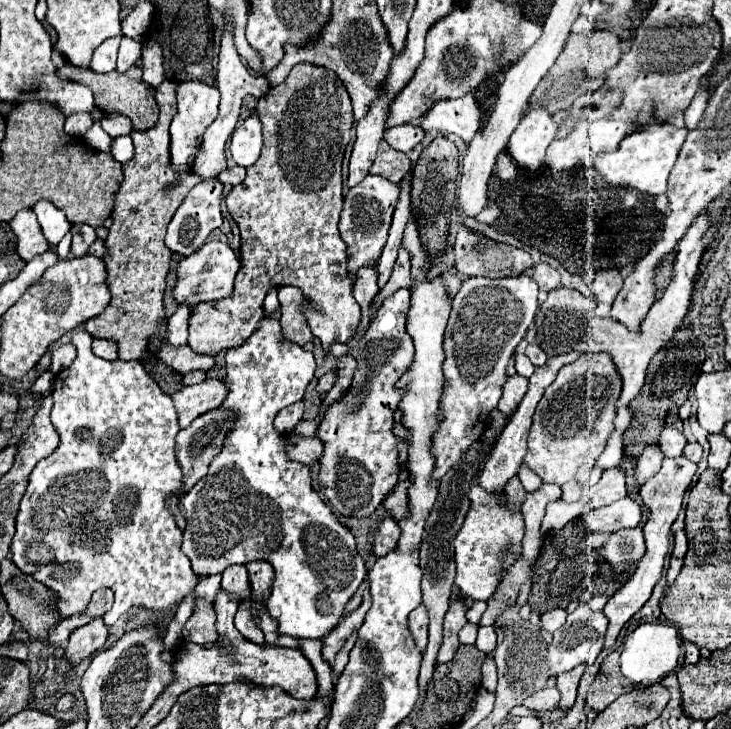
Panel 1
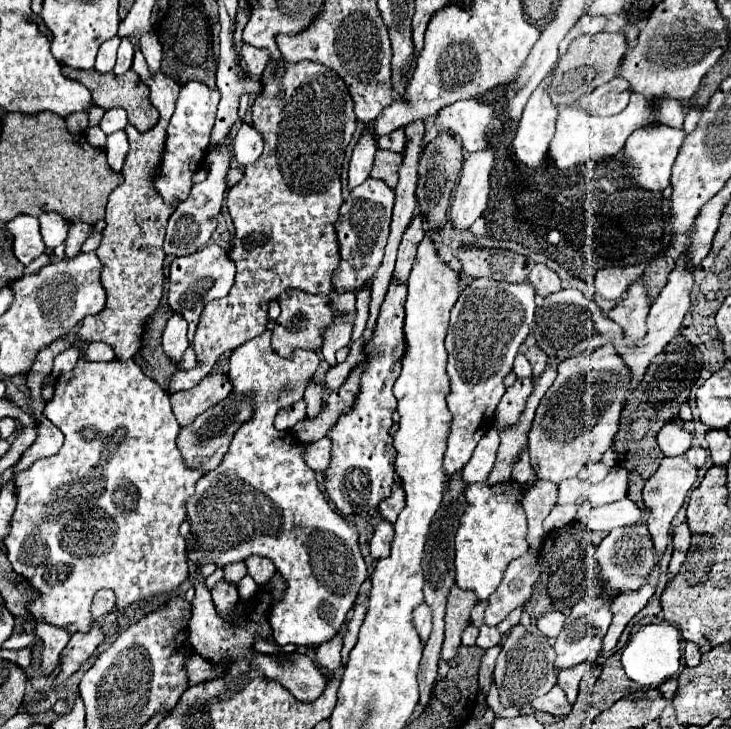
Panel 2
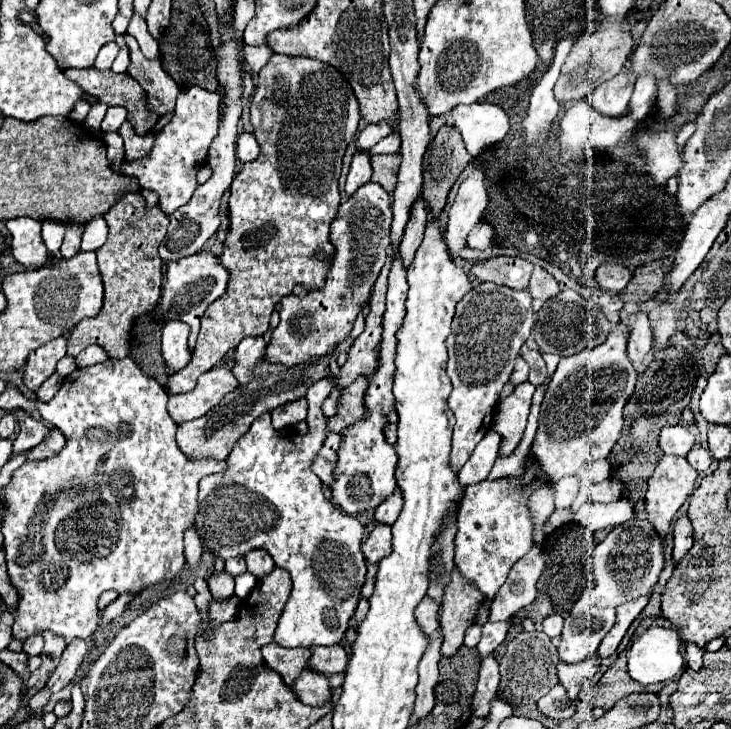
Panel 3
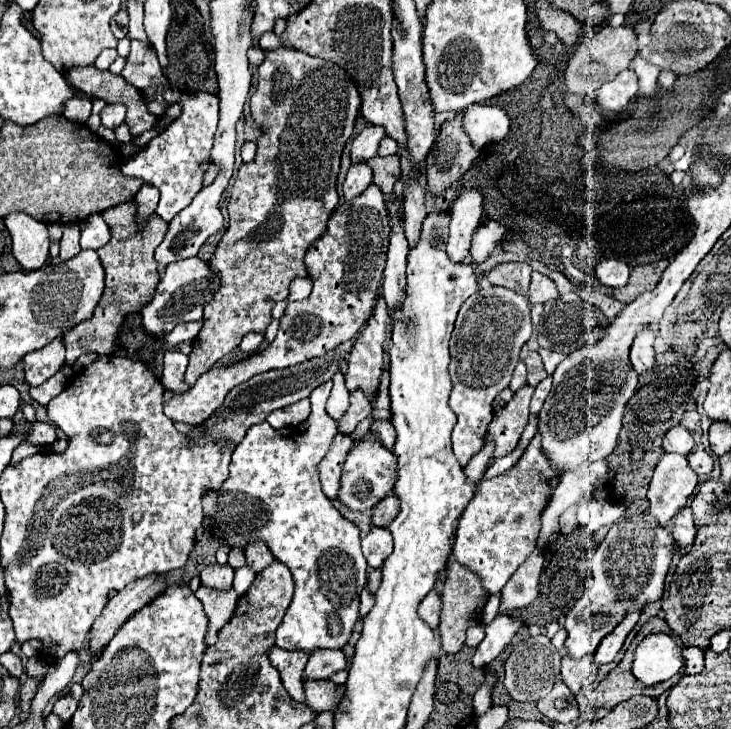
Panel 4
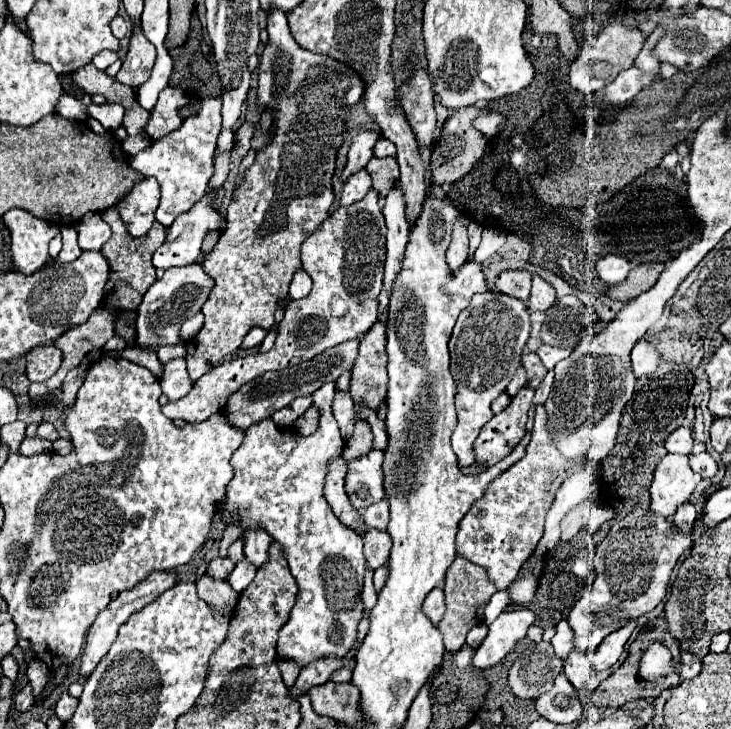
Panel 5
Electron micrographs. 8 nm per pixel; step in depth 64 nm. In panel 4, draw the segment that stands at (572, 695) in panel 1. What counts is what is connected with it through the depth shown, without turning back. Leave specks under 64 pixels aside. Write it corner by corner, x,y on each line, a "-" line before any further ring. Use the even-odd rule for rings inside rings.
570,656
562,658
562,680
574,694
578,694
582,688
582,682
596,676
596,672
598,672
598,666
594,666
592,656
584,656
580,660
574,660

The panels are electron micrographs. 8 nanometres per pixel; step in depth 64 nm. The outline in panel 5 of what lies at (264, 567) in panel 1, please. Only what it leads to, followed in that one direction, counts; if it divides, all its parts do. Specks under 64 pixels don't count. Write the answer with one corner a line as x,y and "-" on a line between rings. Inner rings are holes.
248,528
244,532
244,556
258,568
266,564
268,560
268,546
272,544
272,538
262,528

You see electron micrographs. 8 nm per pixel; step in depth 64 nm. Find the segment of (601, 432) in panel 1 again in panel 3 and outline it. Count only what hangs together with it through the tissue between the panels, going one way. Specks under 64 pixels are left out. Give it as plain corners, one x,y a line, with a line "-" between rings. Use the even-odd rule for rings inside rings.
618,322
600,344
562,358
542,402
532,452
552,482
572,476
586,462
608,458
624,426
622,410
636,386
636,370
626,354
628,326

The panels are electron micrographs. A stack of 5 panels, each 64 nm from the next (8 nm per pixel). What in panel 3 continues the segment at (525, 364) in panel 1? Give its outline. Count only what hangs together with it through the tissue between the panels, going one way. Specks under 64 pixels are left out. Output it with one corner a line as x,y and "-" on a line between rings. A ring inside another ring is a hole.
518,356
518,358
516,358
514,372
512,372
512,376
510,376
510,382
512,382
514,386
518,386
518,384
526,382
526,378
528,378
528,364
526,364
526,360
524,360
522,356

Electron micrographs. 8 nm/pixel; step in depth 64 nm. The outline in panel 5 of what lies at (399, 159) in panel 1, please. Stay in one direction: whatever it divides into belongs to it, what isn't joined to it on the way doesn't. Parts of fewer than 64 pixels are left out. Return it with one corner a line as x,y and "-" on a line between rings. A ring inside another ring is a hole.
370,158
366,170
372,178
374,190
378,190
380,196
386,196
390,192
390,186
394,186
400,176
396,158

